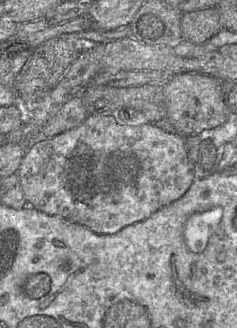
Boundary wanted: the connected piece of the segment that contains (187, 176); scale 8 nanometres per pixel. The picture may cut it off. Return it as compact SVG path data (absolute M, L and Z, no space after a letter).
M115 111L112 114L89 115L82 124L72 130L61 133L52 138L36 139L26 149L18 168L17 175L27 206L33 207L48 215L59 216L70 220L85 226L95 233L114 234L130 224L149 218L162 207L182 197L192 183L199 177L199 168L187 157L184 137L177 134L167 133L159 129L155 124L143 124L138 126L122 124L121 120L119 120L119 111Z

